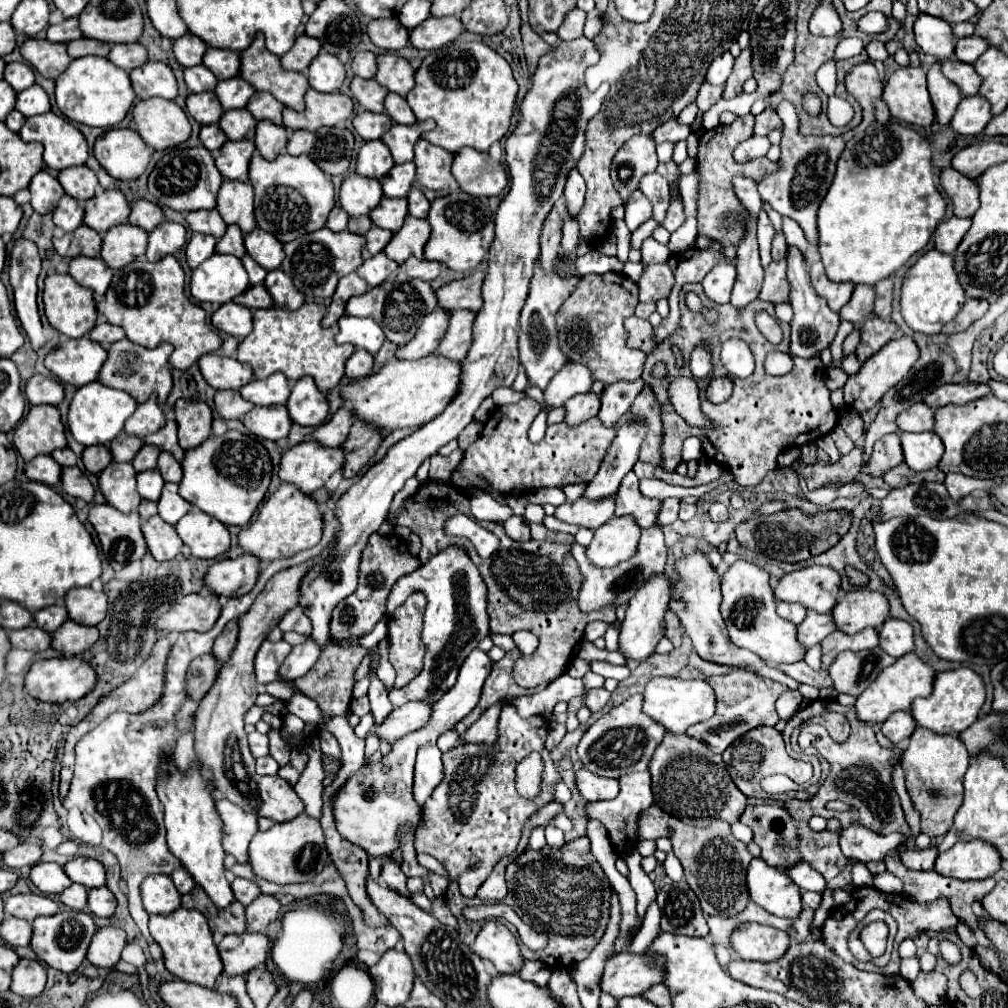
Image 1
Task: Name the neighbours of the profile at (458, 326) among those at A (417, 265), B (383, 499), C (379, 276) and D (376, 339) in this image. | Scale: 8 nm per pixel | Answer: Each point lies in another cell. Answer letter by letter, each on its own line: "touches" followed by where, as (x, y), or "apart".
A: apart
B: touches (471, 337)
C: apart
D: apart

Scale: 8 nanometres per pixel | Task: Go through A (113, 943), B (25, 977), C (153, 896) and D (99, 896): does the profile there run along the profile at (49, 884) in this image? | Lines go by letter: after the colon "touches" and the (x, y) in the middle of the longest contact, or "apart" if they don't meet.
A: apart
B: apart
C: apart
D: apart

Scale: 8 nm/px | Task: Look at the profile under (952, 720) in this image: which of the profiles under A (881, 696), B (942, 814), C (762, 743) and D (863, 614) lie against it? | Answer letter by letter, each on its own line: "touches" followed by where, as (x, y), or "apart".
A: touches (925, 696)
B: touches (937, 732)
C: apart
D: apart

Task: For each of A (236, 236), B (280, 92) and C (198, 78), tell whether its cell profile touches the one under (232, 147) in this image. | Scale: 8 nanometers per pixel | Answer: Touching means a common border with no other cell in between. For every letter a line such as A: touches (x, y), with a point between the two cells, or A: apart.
A: apart
B: apart
C: apart

